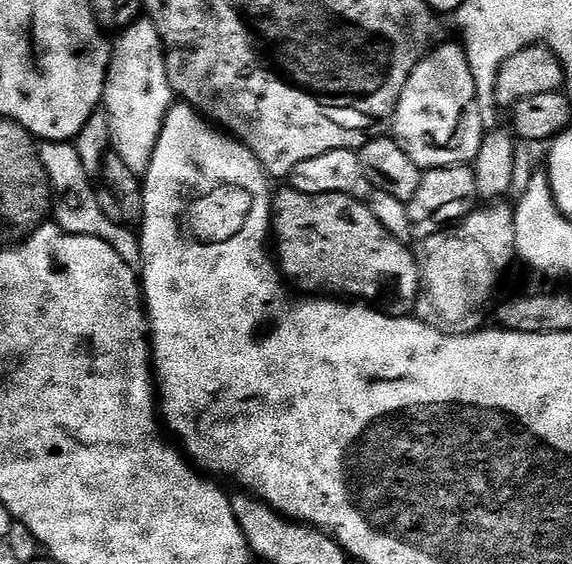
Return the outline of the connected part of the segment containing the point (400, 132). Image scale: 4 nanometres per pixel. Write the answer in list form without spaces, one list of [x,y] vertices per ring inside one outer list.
[[[441,41],[416,65],[410,80],[406,80],[406,88],[396,109],[394,137],[421,171],[475,163],[486,133],[479,115],[480,105],[476,99],[474,76],[468,63],[468,51],[459,41],[443,42]]]

